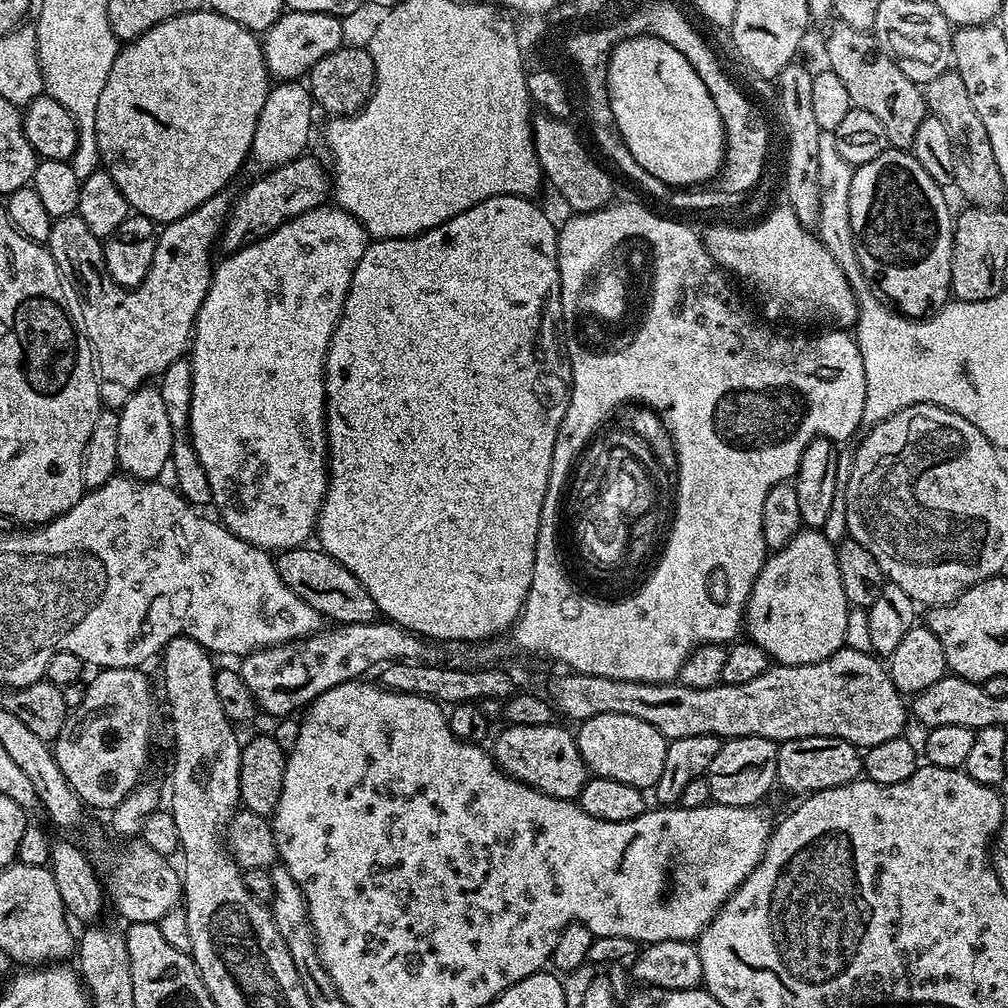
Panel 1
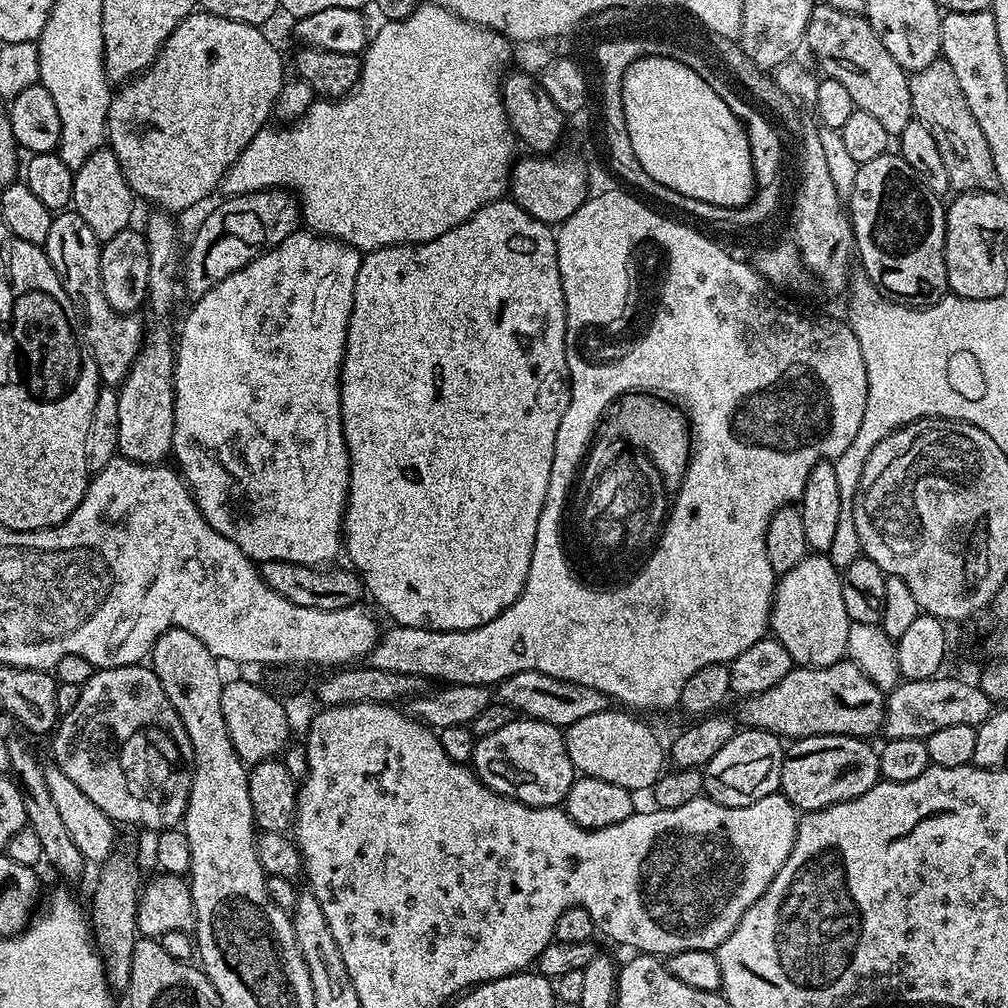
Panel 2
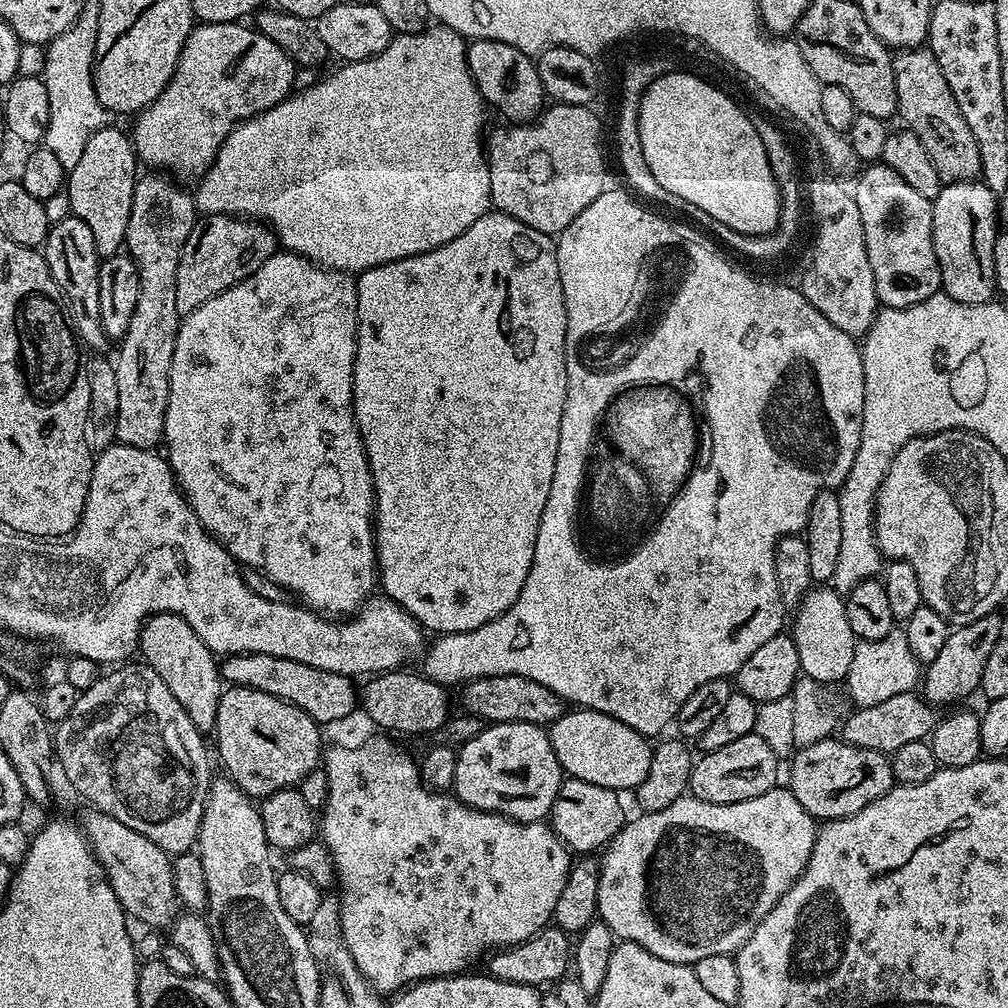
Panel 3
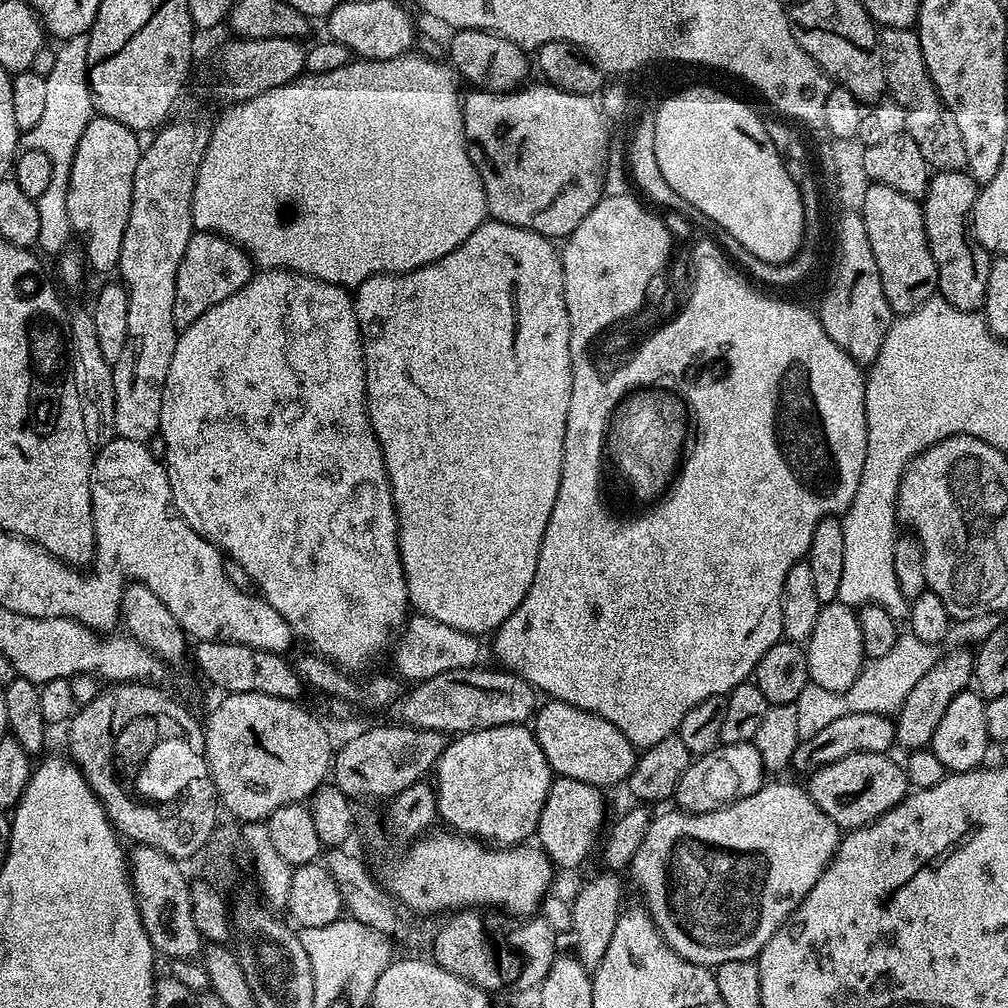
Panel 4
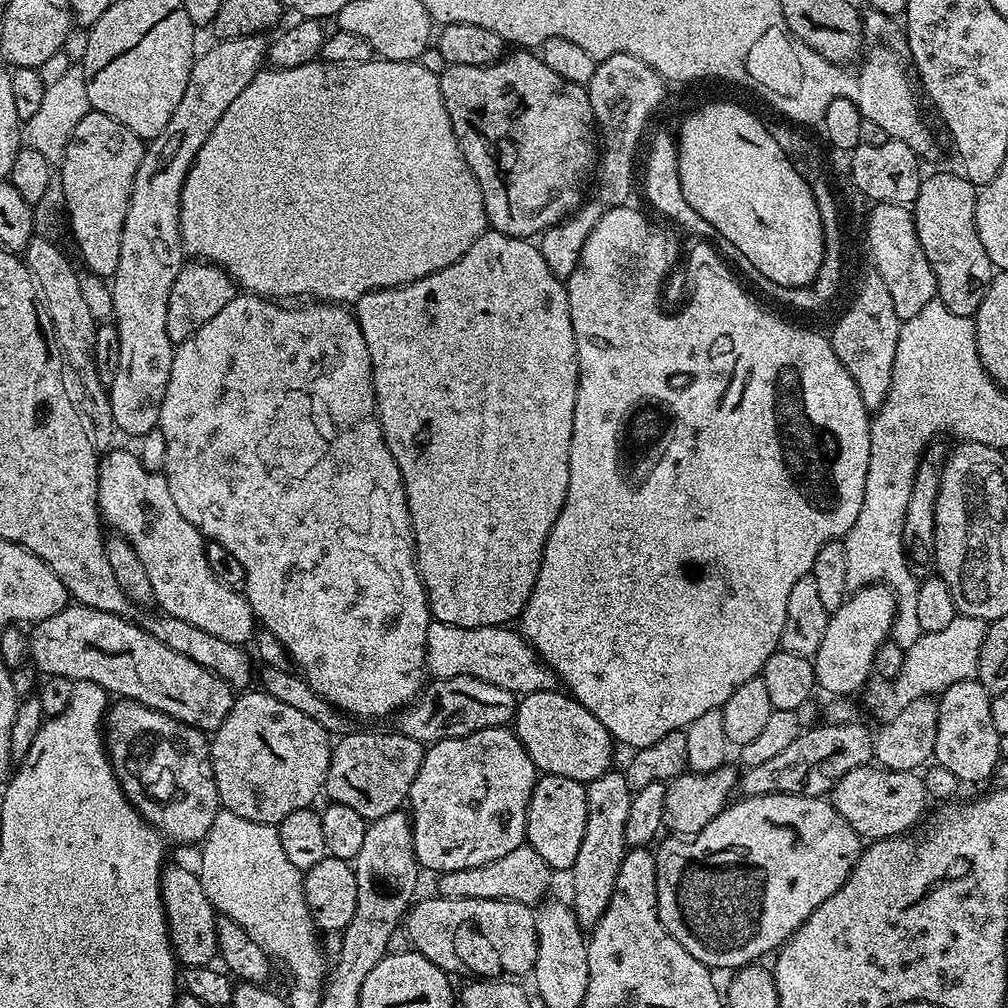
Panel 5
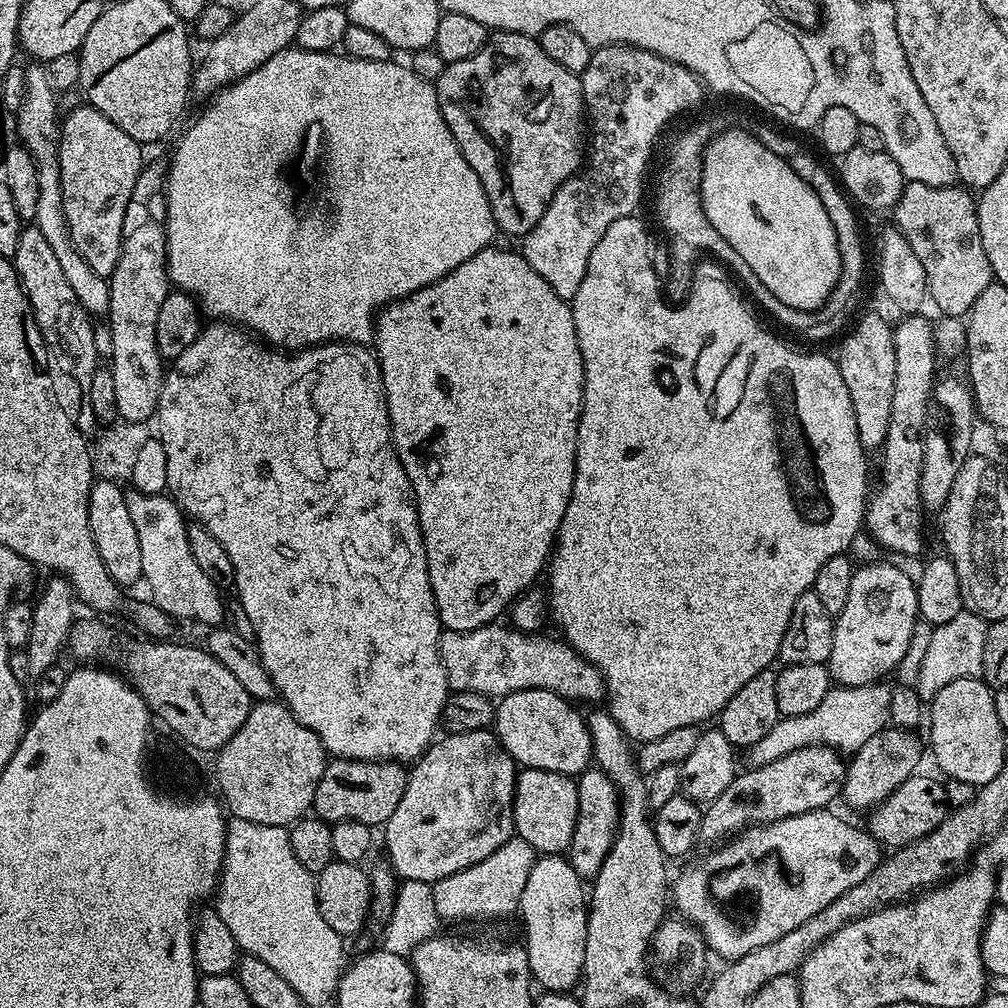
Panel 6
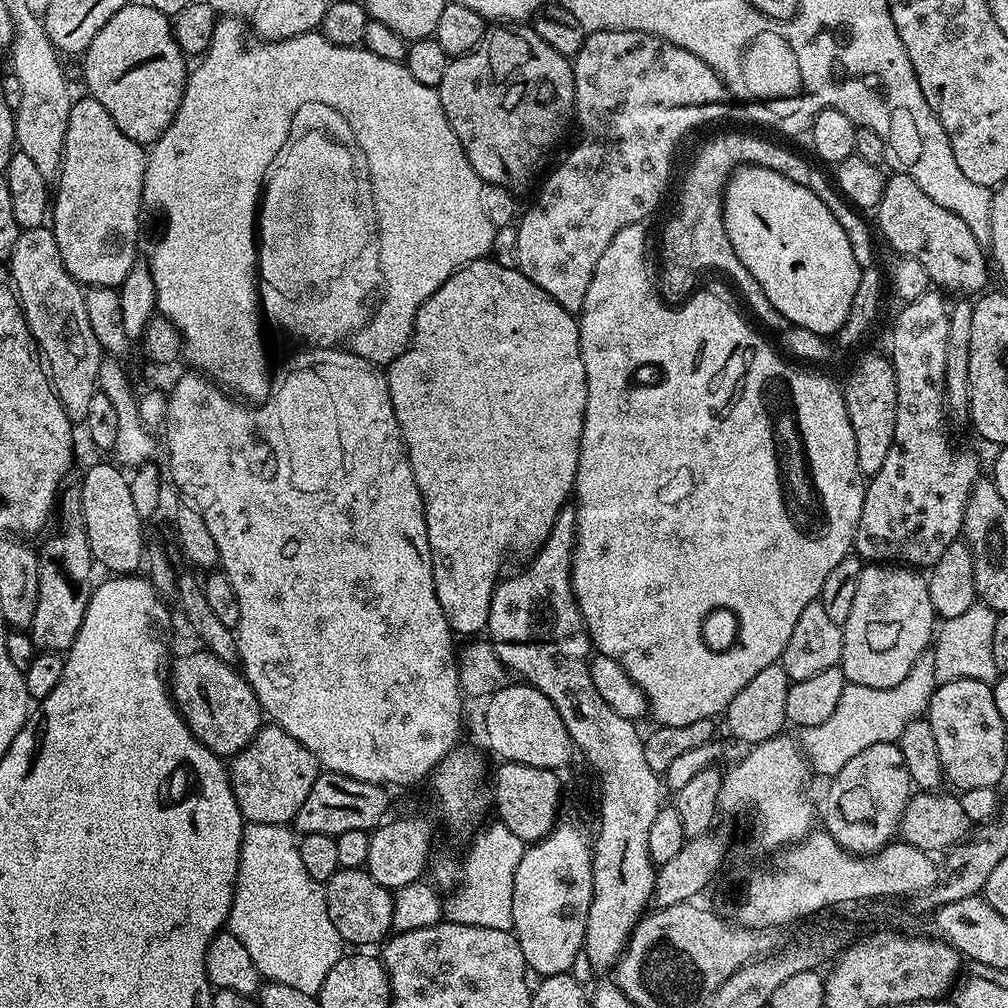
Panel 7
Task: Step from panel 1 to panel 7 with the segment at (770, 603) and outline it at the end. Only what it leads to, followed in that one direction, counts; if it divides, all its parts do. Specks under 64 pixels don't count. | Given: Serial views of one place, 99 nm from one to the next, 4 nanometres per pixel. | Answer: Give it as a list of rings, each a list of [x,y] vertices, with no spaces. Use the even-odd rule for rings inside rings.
[[[868,562],[863,565],[858,574],[858,591],[854,593],[854,606],[850,606],[850,618],[846,618],[843,624],[844,641],[842,642],[842,658],[838,667],[844,672],[845,681],[849,685],[857,688],[889,688],[890,686],[898,686],[898,682],[902,682],[902,678],[906,678],[906,674],[910,674],[910,666],[914,666],[914,662],[918,662],[918,658],[929,651],[930,645],[934,640],[934,633],[938,627],[938,617],[934,606],[930,606],[930,590],[928,589],[927,579],[923,575],[919,576],[919,571],[913,570],[908,566],[897,566],[891,562]]]

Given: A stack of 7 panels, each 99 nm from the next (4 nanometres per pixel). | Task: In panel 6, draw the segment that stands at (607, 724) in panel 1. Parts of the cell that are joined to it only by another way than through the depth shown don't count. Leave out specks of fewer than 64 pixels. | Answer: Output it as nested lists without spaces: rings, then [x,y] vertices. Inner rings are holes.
[[[518,690],[509,696],[499,697],[494,708],[494,731],[502,746],[516,761],[520,768],[537,768],[550,770],[563,776],[579,777],[593,763],[592,739],[588,729],[588,721],[582,715],[575,703],[563,700],[550,690]]]

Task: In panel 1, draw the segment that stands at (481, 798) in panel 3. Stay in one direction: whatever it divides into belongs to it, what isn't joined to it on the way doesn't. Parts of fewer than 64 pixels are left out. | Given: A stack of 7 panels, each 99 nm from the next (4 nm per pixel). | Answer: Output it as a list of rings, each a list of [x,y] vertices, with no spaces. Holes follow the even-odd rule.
[[[553,722],[546,726],[513,724],[505,727],[505,732],[496,740],[494,763],[501,773],[529,784],[531,788],[537,788],[559,800],[575,801],[590,778],[590,773],[576,745],[575,735],[558,725]]]

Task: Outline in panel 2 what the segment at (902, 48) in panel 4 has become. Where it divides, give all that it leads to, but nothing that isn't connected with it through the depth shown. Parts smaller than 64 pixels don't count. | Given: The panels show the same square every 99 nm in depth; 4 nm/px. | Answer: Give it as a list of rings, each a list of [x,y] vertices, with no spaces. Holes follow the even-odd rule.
[[[938,58],[930,62],[930,66],[911,73],[908,81],[912,95],[912,115],[928,127],[930,134],[934,134],[934,142],[938,142],[938,154],[942,154],[942,162],[946,162],[949,189],[956,194],[999,192],[998,174],[994,171],[994,158],[990,154],[990,145],[986,143],[986,134],[982,134],[978,118],[970,114],[970,106],[966,106],[966,94],[962,94],[962,86],[958,86],[958,78],[950,62]]]

